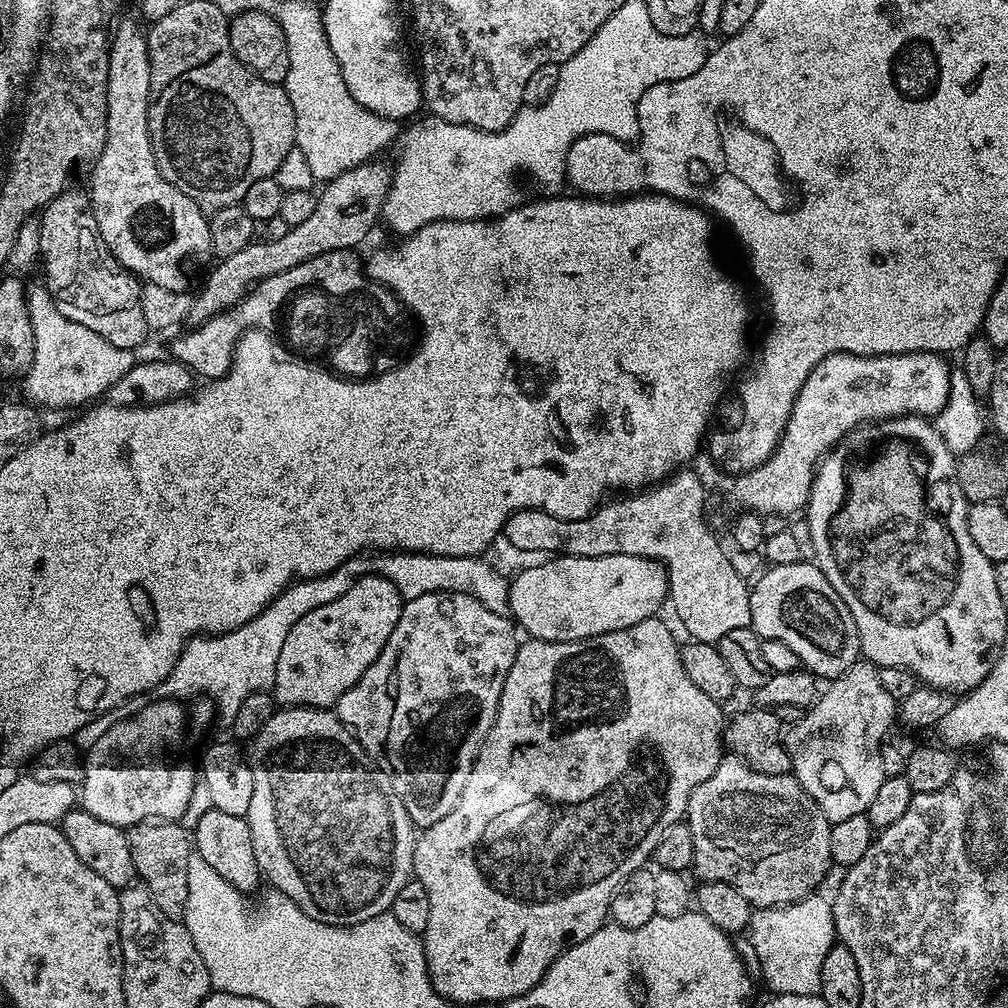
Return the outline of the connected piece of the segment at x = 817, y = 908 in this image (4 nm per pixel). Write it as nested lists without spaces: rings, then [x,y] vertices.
[[[820,895],[803,896],[798,902],[780,908],[757,908],[752,913],[748,941],[759,958],[761,977],[777,995],[819,993],[822,962],[836,942],[831,899]]]

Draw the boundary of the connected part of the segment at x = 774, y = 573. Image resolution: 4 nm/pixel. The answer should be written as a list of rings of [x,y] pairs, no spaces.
[[[812,562],[798,564],[774,564],[757,578],[751,585],[750,598],[751,628],[760,635],[760,639],[777,640],[782,646],[790,646],[799,658],[801,665],[817,678],[835,678],[849,672],[852,665],[861,659],[858,626],[842,598],[838,598],[838,590],[830,586],[830,582],[822,574],[822,570]]]

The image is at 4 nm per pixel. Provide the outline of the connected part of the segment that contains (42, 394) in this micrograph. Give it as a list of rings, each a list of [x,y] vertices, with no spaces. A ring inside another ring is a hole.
[[[47,287],[31,289],[27,297],[36,338],[36,357],[22,385],[27,394],[25,397],[33,405],[72,408],[75,404],[84,404],[95,396],[103,397],[111,384],[132,369],[134,357],[129,349],[114,346],[106,338],[94,334],[94,330],[70,322],[70,318],[58,310]]]

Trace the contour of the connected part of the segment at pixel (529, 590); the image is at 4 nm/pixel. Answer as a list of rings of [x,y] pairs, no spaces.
[[[610,554],[598,558],[557,555],[537,568],[524,568],[508,585],[511,619],[534,640],[585,640],[614,630],[626,630],[643,620],[653,619],[669,599],[668,569],[659,560],[630,554]]]

